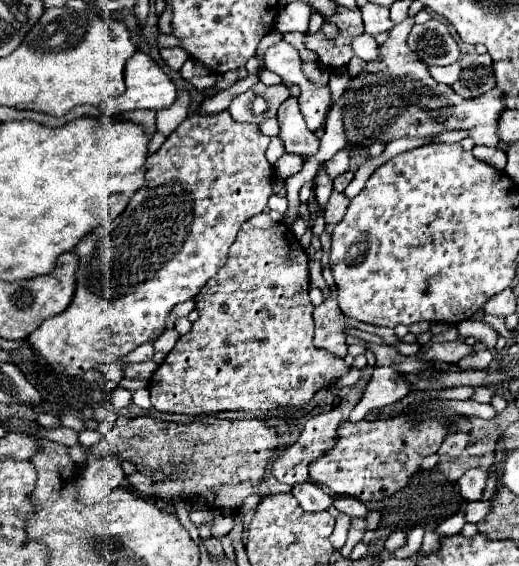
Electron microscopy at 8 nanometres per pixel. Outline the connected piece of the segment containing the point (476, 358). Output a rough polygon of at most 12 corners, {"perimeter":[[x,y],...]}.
{"perimeter":[[478,340],[458,366],[464,368],[488,368],[494,360],[486,342]]}

